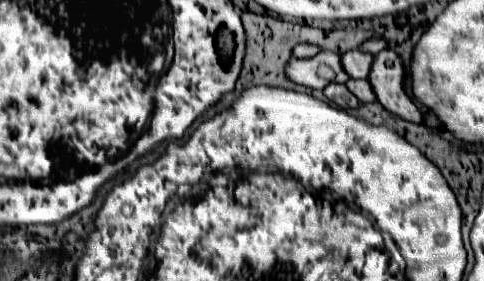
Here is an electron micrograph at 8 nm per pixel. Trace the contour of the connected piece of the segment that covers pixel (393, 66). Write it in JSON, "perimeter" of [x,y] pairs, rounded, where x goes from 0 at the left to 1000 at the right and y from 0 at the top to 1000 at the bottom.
{"perimeter":[[[812,178],[775,192],[775,235],[767,242],[767,306],[775,313],[779,356],[812,406],[833,427],[870,441],[874,399],[862,384],[853,349],[837,327],[837,242],[833,214]]]}

